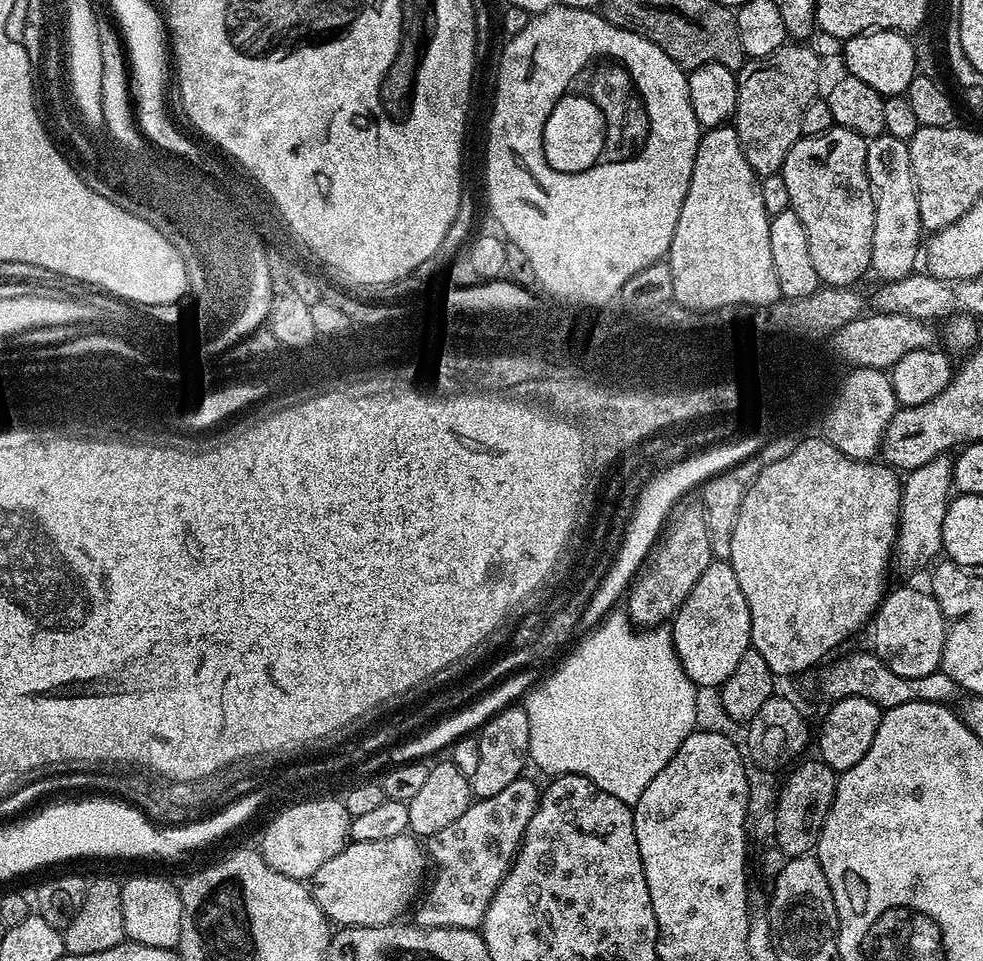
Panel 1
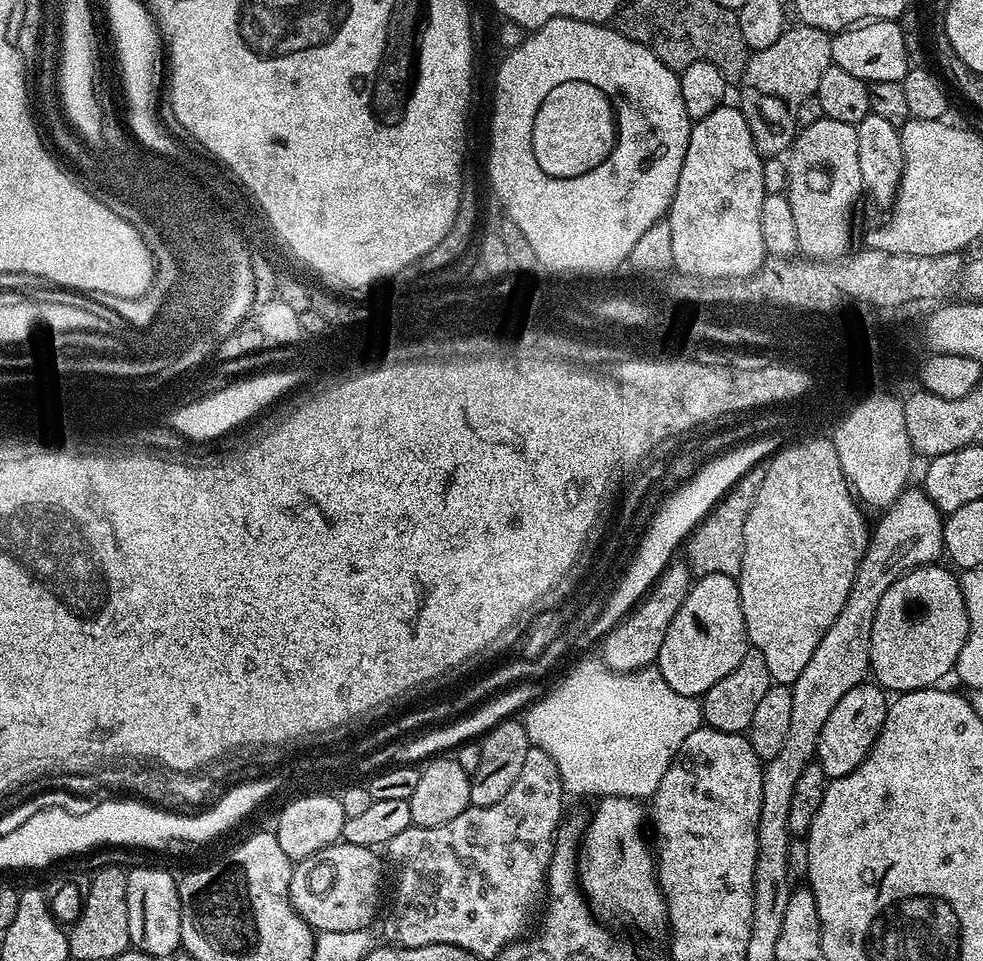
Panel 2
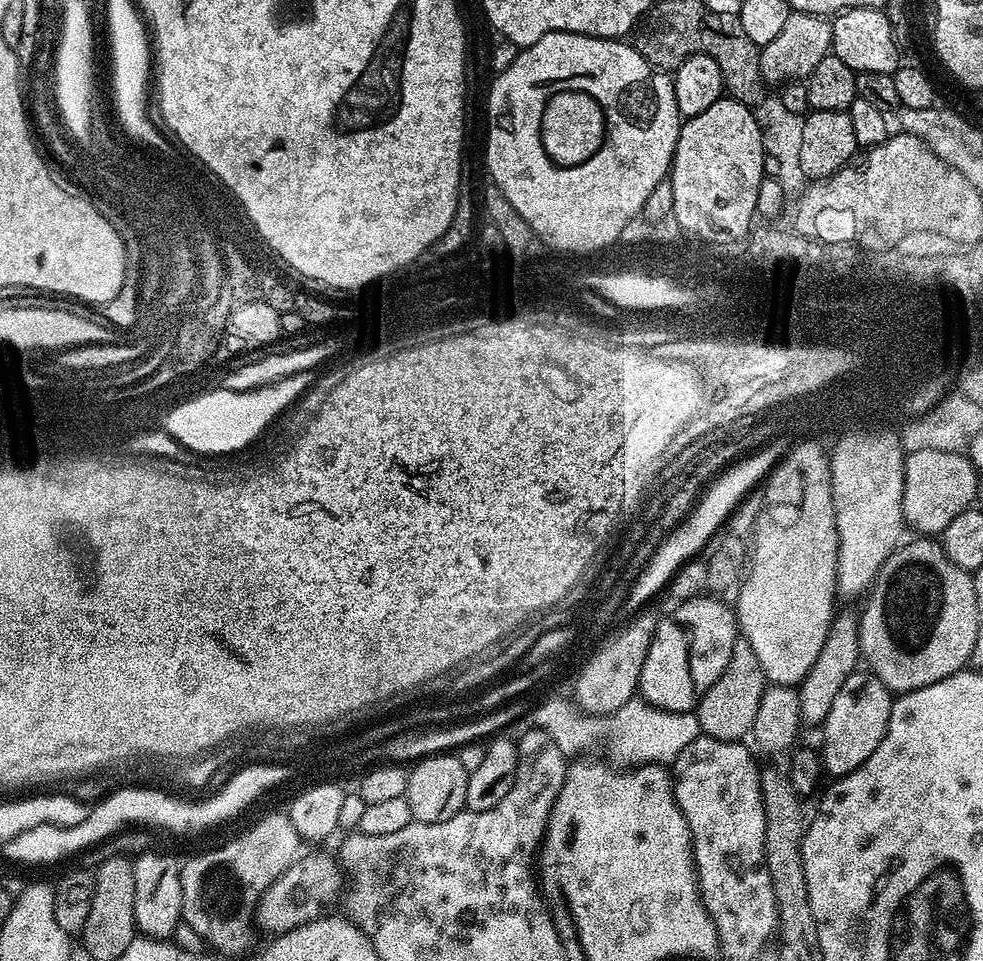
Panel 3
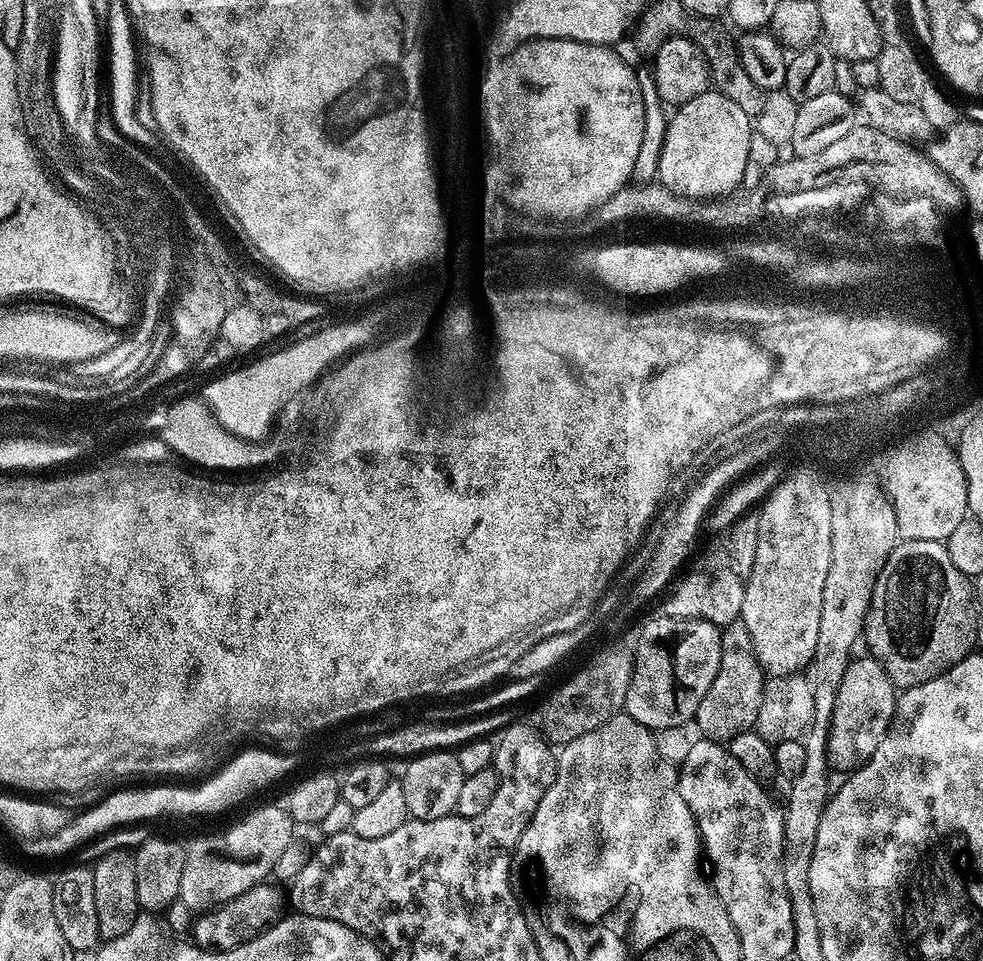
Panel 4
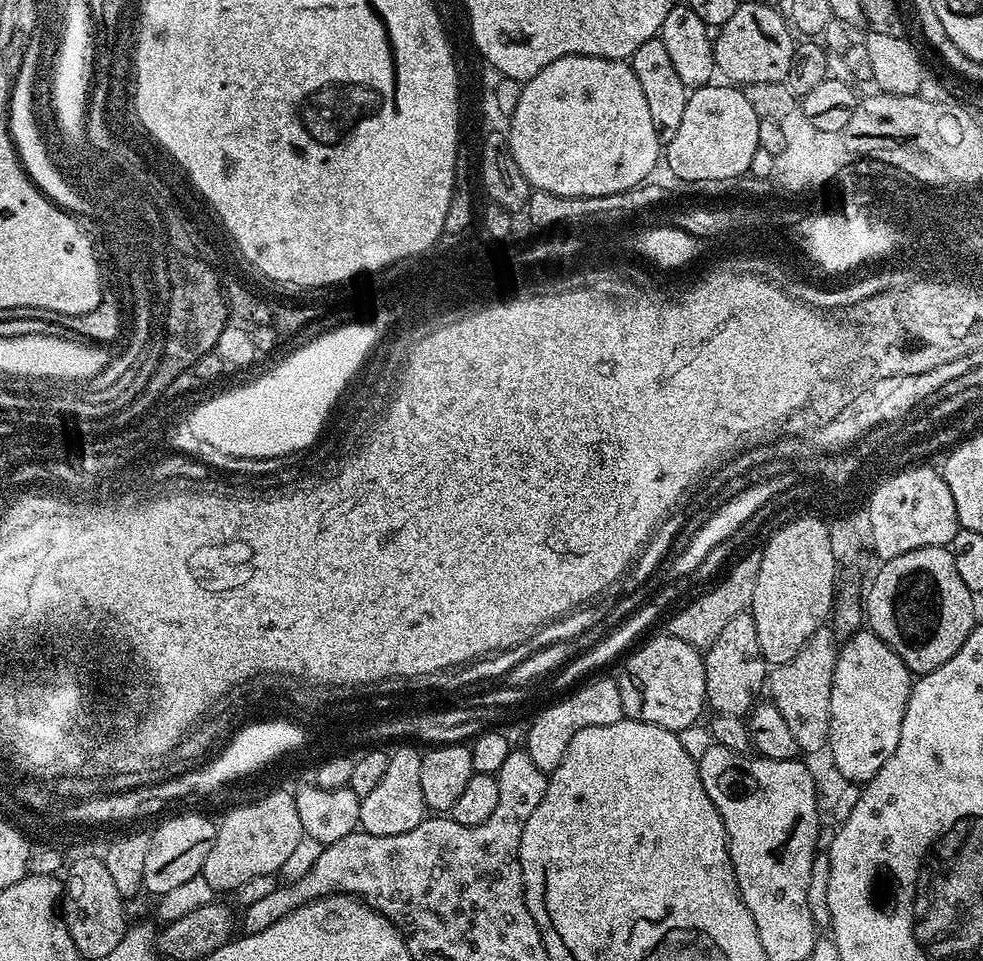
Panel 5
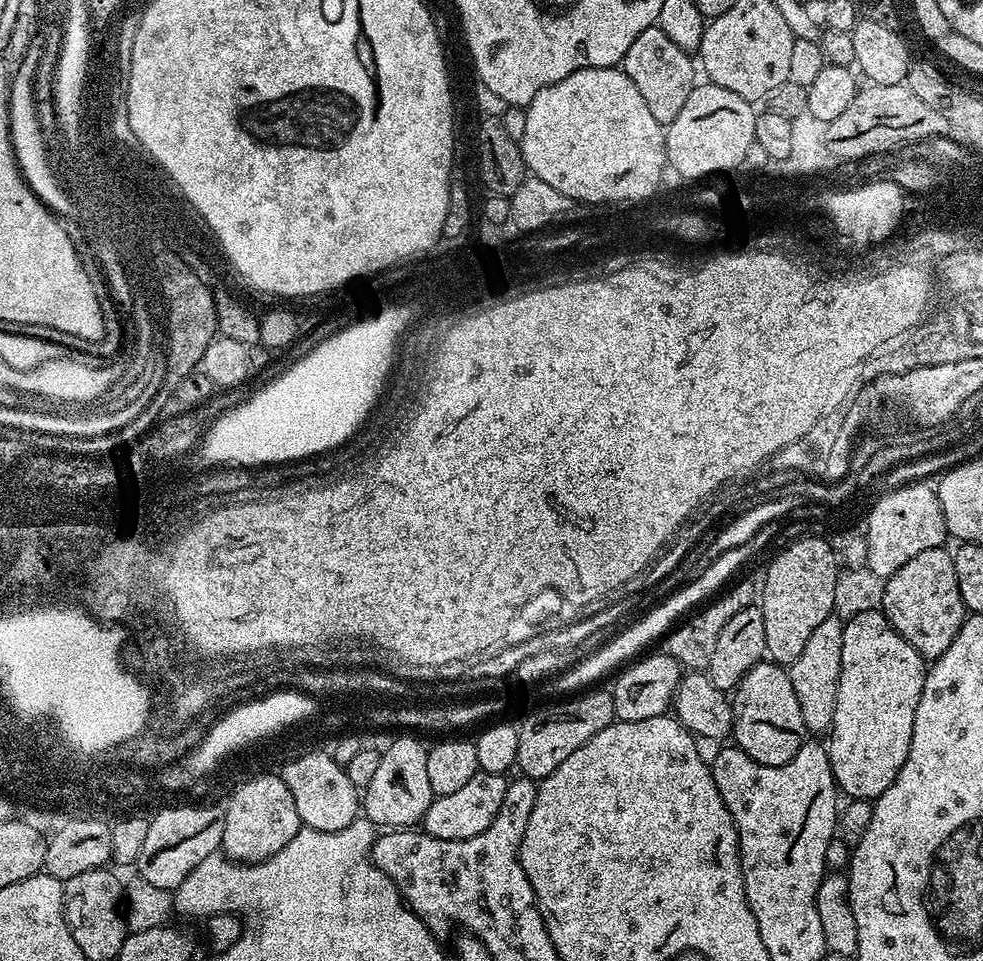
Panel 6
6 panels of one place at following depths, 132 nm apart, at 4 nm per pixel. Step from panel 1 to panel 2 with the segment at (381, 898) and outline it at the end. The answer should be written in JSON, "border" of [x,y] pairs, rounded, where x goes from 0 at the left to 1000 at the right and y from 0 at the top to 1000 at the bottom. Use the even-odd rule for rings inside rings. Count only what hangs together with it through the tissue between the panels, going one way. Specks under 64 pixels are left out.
{"border":[[[343,876],[300,896],[293,940],[322,971],[377,967],[378,956],[387,945],[387,919],[392,903],[383,890],[384,883]]]}

